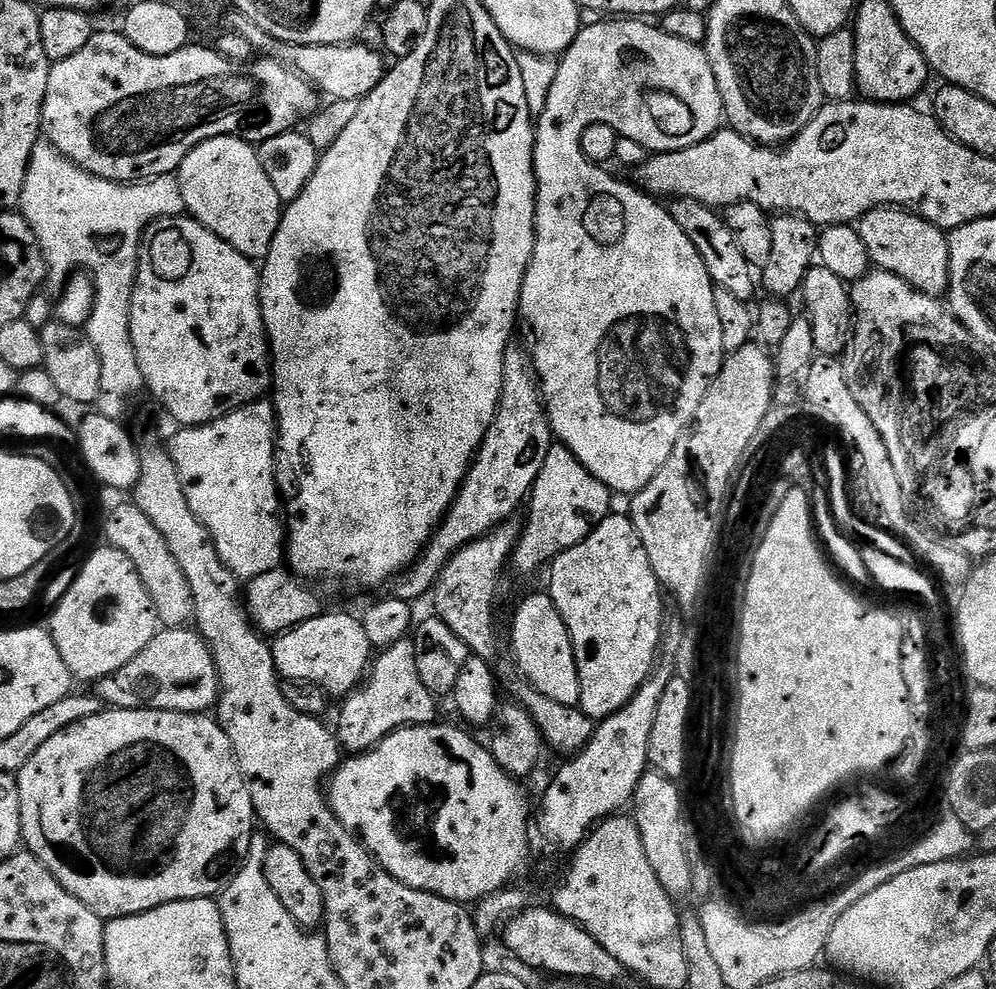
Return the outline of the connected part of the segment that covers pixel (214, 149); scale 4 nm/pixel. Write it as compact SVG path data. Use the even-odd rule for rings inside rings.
M219 136L202 142L197 148L193 148L192 153L180 164L178 179L187 215L218 234L218 238L234 246L234 250L238 250L249 260L263 261L280 225L282 205L270 178L266 178L266 170L262 170L262 162L253 145L247 140L241 140L239 136Z

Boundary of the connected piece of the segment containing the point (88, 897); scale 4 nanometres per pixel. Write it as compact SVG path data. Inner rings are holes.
M108 708L103 712L94 714L94 718L82 718L82 722L74 722L74 726L66 726L66 730L58 730L54 738L39 748L38 754L22 766L22 770L16 776L16 785L20 795L20 834L27 851L36 849L36 828L44 832L44 836L52 836L52 840L64 840L64 844L72 844L72 848L80 848L96 868L84 876L72 876L68 868L56 868L56 852L40 852L36 857L44 864L52 864L54 878L78 902L86 902L94 914L98 914L101 920L107 922L117 920L123 916L137 916L143 912L154 910L158 906L166 906L170 902L182 902L183 900L197 900L198 898L216 898L223 892L228 883L240 873L240 867L248 856L250 842L254 835L252 824L257 823L256 811L250 798L250 790L246 786L244 776L236 761L234 750L230 746L230 738L220 729L220 725L208 714L195 712L171 712L170 710L126 710L125 708ZM64 876L72 876L72 884L64 880Z

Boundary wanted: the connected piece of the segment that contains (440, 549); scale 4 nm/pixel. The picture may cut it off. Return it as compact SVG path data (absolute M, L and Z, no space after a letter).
M509 346L504 351L504 381L494 422L484 435L484 442L476 451L471 468L464 475L455 502L448 507L432 539L416 563L395 581L395 595L399 599L416 602L419 596L427 597L438 574L455 552L482 538L497 524L509 521L519 506L521 509L527 501L538 478L538 470L542 470L542 462L546 462L546 454L554 443L552 427L548 425L548 413L544 410L538 381L530 367L529 353L516 347Z

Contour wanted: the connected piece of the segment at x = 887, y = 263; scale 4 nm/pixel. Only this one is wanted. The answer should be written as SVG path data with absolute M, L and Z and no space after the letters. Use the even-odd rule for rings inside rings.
M875 208L858 222L862 242L866 242L869 261L881 272L892 272L902 282L927 296L943 297L948 291L950 254L945 229L926 222L926 218L902 208Z

